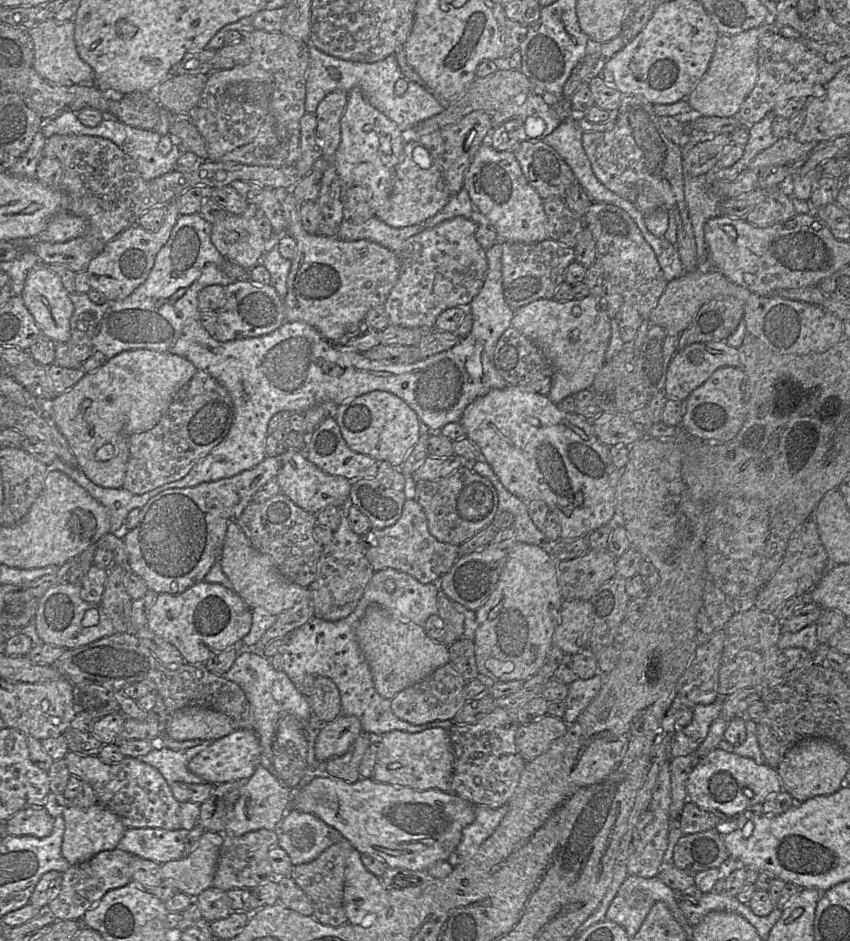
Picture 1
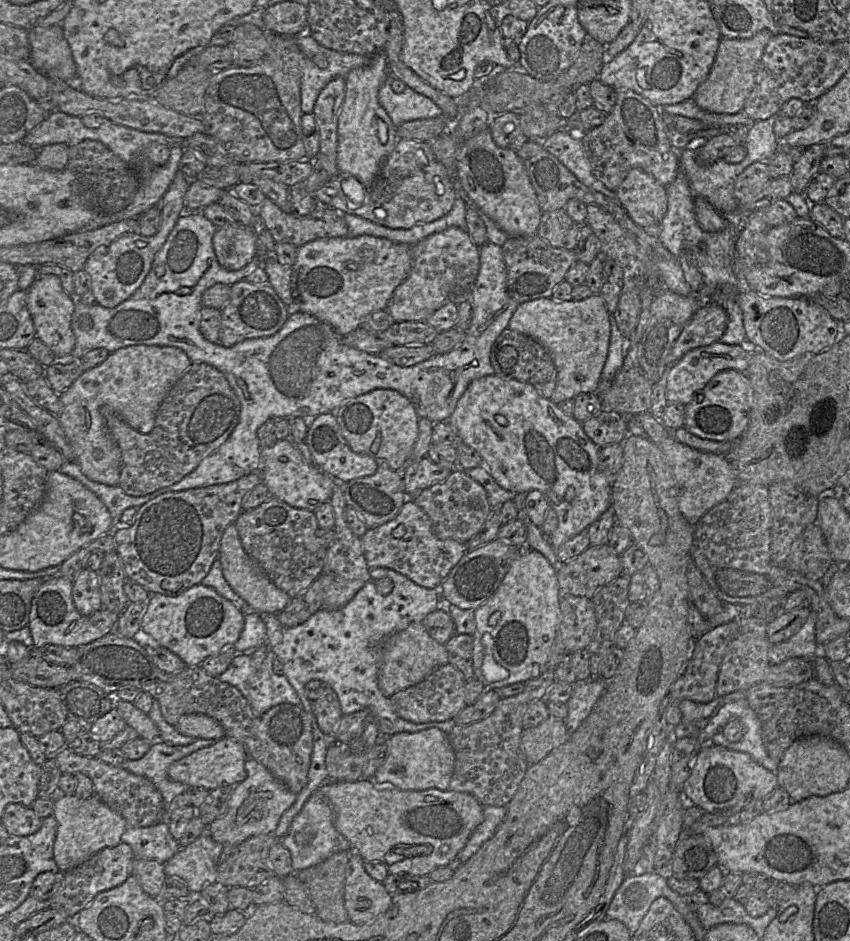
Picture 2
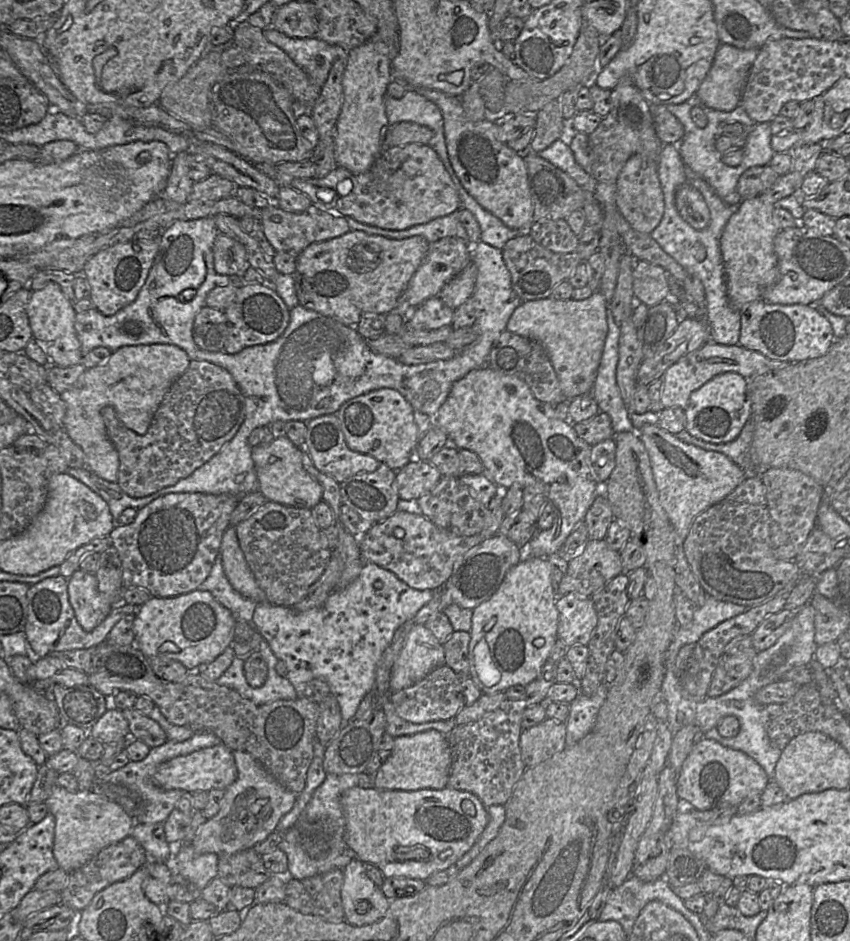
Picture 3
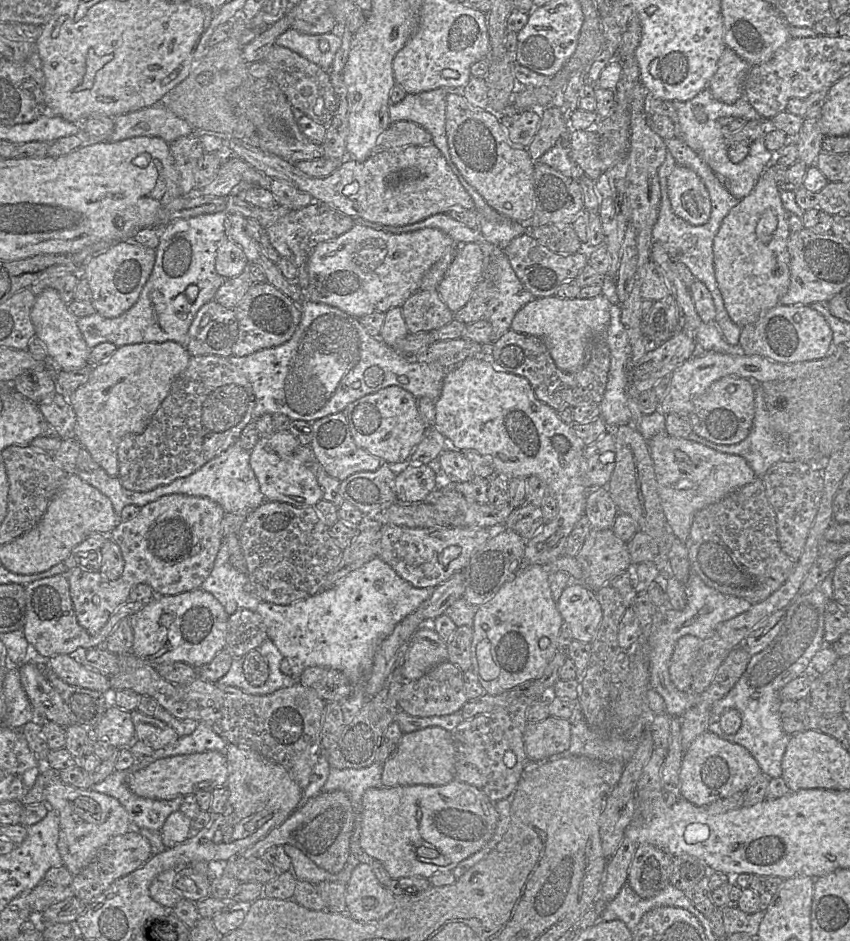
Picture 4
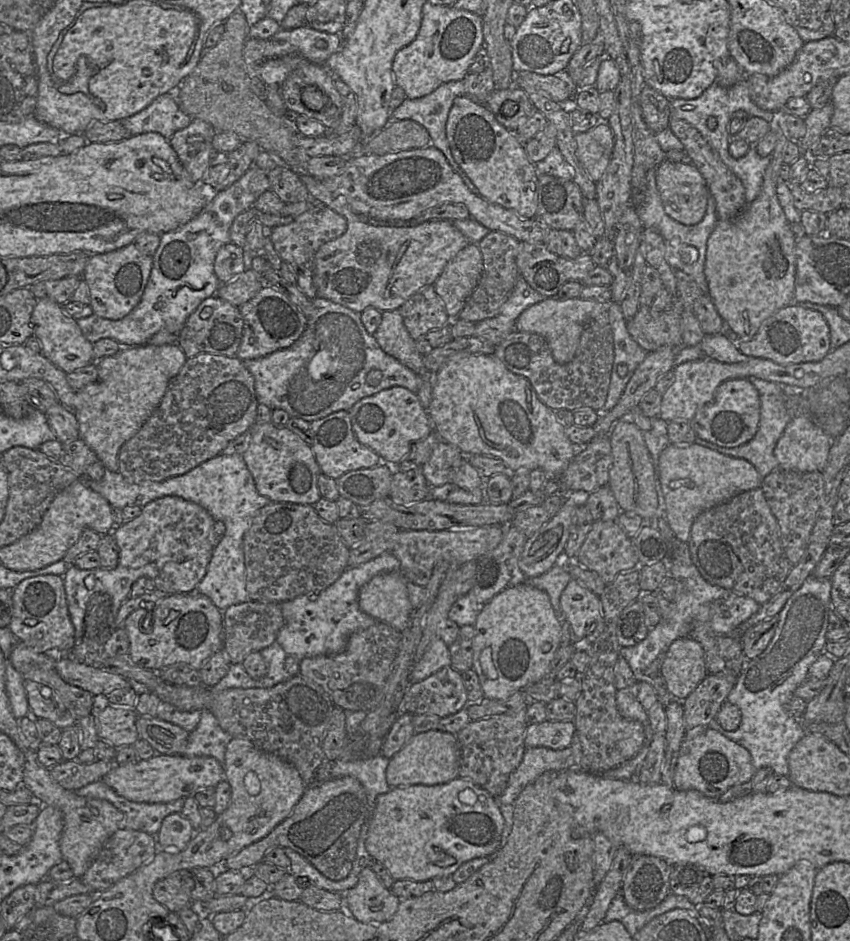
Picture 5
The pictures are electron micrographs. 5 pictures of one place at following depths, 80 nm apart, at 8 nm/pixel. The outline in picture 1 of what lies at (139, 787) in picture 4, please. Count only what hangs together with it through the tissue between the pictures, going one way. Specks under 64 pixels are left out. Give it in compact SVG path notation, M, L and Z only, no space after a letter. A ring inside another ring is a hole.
M236 729L231 734L213 741L188 763L188 769L213 785L238 780L247 781L260 764L260 754L261 745L257 734L253 730Z

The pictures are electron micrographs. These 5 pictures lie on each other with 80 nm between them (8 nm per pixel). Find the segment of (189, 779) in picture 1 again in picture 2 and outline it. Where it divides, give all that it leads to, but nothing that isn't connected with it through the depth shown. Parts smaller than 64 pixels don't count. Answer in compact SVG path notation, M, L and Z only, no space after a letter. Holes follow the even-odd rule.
M196 739L191 744L179 746L156 741L152 743L149 751L142 758L126 760L120 767L149 779L160 791L166 805L166 812L170 813L174 798L192 788L169 778L168 769L170 765L214 743L216 743L214 739Z

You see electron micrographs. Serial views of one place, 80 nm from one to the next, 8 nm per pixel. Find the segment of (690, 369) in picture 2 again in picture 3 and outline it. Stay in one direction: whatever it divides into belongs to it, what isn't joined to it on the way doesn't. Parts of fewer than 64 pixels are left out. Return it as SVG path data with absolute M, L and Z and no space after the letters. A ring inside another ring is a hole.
M708 341L701 348L681 357L665 371L661 378L662 394L660 401L663 408L680 407L684 410L688 405L690 395L719 374L735 372L749 378L756 373L784 368L789 363L769 359L757 351L746 349L738 344L721 345Z

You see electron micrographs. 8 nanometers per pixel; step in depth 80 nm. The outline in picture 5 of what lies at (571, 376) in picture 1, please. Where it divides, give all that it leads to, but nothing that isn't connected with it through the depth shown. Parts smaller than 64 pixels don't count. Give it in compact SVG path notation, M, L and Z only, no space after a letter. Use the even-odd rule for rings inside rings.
M548 297L530 306L520 314L515 321L516 330L518 332L531 332L543 336L548 342L554 360L558 364L567 364L575 356L581 334L587 322L602 312L608 312L611 303L600 303L583 298L558 300Z

